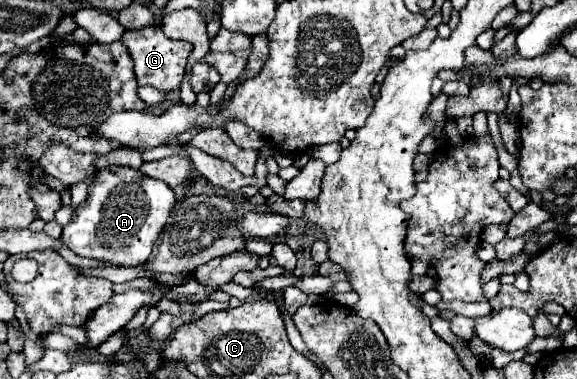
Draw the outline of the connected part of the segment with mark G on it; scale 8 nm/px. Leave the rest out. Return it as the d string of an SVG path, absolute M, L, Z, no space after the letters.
M158 24L144 26L140 30L126 30L120 42L128 48L134 60L134 72L136 72L138 86L154 86L160 92L172 92L178 88L178 84L184 78L184 66L192 50L192 44L184 40L170 40Z

